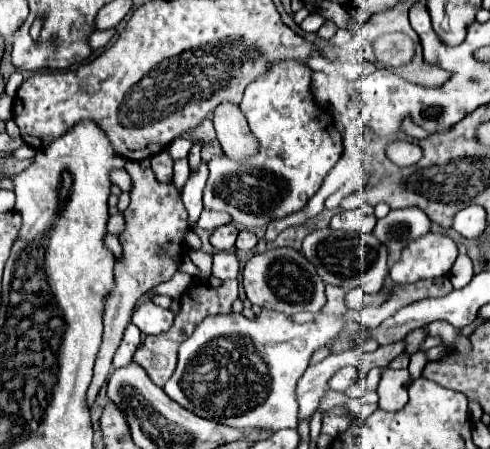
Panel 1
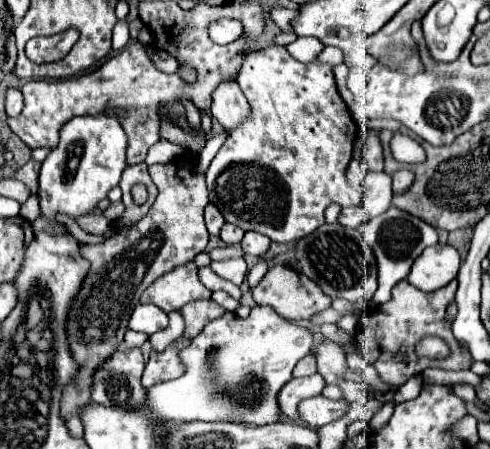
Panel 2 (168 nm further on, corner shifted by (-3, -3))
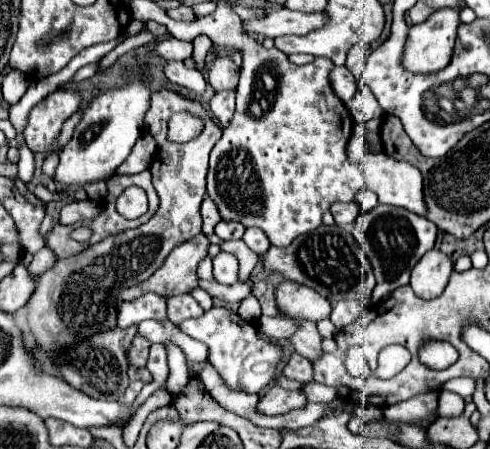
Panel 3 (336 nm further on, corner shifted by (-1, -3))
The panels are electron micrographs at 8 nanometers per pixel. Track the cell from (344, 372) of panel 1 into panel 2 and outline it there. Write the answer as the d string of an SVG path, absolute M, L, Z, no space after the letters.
M323 340L323 342L315 344L313 352L317 358L317 372L325 378L325 382L339 384L343 372L347 370L345 352L341 350L341 346L337 346L335 342Z

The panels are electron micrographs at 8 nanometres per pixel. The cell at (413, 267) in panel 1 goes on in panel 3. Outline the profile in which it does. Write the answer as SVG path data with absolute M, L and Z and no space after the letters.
M429 250L411 272L411 288L419 298L437 298L453 274L453 260L441 250Z

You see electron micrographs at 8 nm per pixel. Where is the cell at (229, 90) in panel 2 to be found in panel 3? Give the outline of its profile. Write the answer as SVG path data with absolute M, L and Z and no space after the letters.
M217 56L215 60L209 62L209 84L213 86L215 92L223 90L237 90L239 82L239 68L231 58L221 58Z

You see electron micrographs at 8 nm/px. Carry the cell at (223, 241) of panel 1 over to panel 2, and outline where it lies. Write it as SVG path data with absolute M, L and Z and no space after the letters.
M223 224L223 228L221 228L221 240L225 242L225 244L239 244L241 242L241 238L243 238L243 230L239 228L239 226L233 226L233 224Z

